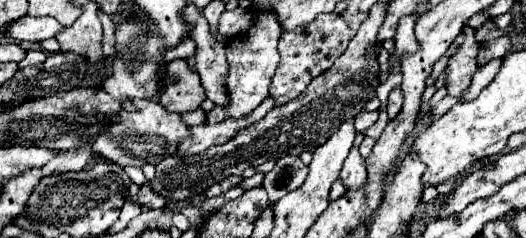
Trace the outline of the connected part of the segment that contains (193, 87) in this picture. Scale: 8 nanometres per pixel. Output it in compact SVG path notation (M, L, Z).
M188 60L170 62L168 72L178 76L178 80L174 84L168 84L160 92L160 104L168 112L178 112L178 114L200 108L200 104L206 100L206 94L200 76L196 74L196 70L188 66Z

